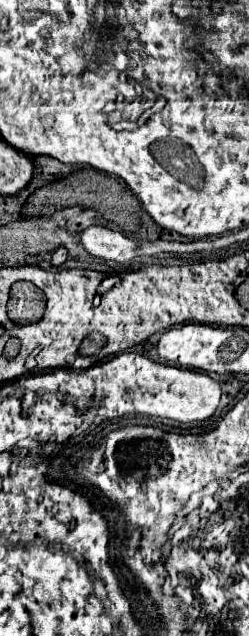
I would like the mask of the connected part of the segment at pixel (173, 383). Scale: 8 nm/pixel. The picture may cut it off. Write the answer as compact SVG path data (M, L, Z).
M121 352L113 356L113 360L83 370L81 374L91 374L91 396L87 400L91 408L97 408L97 418L93 422L95 426L103 420L125 414L147 414L189 424L211 418L221 398L219 382L207 374L157 364L135 352Z

